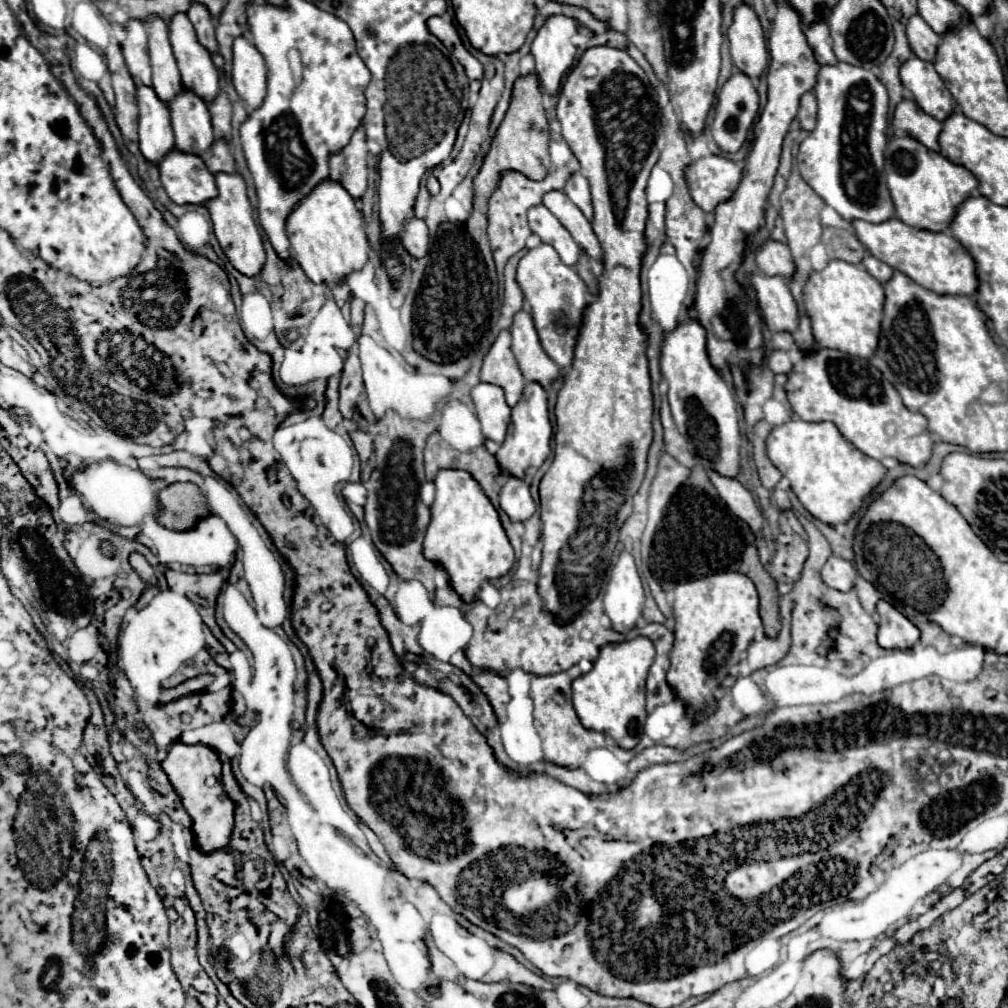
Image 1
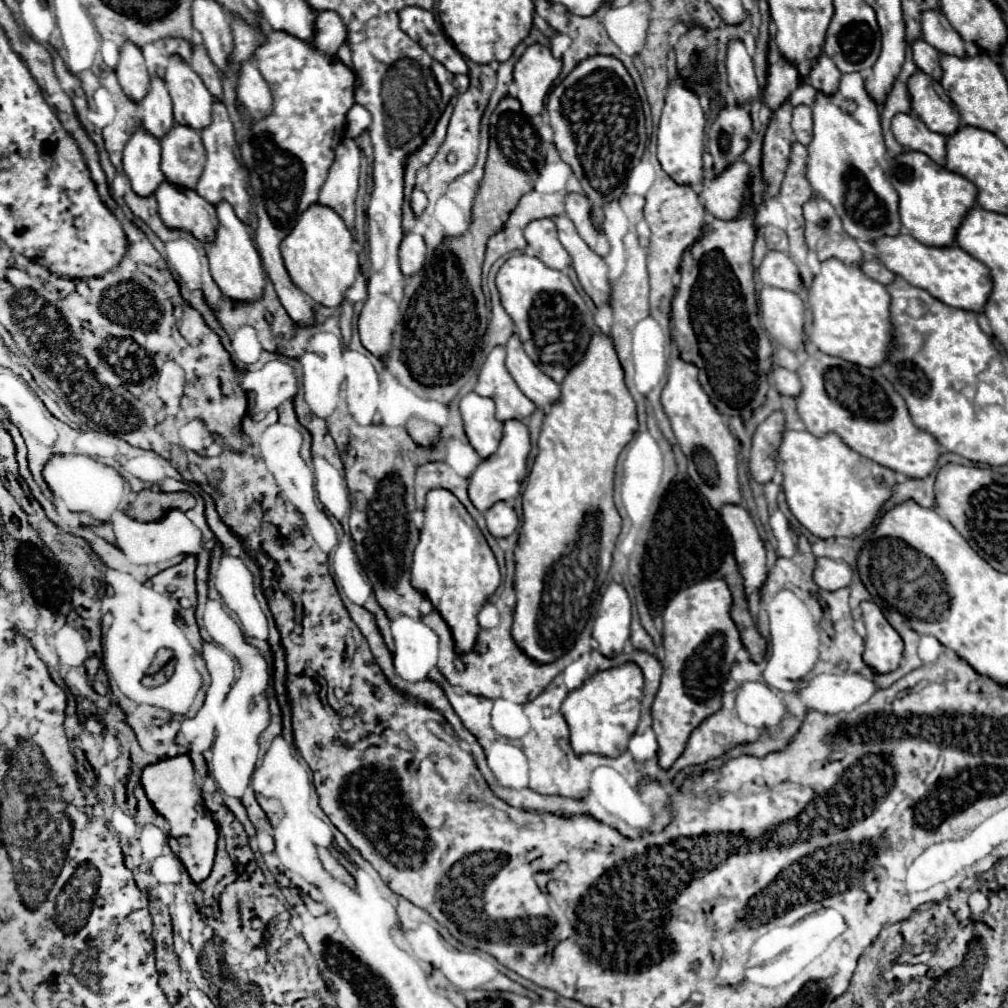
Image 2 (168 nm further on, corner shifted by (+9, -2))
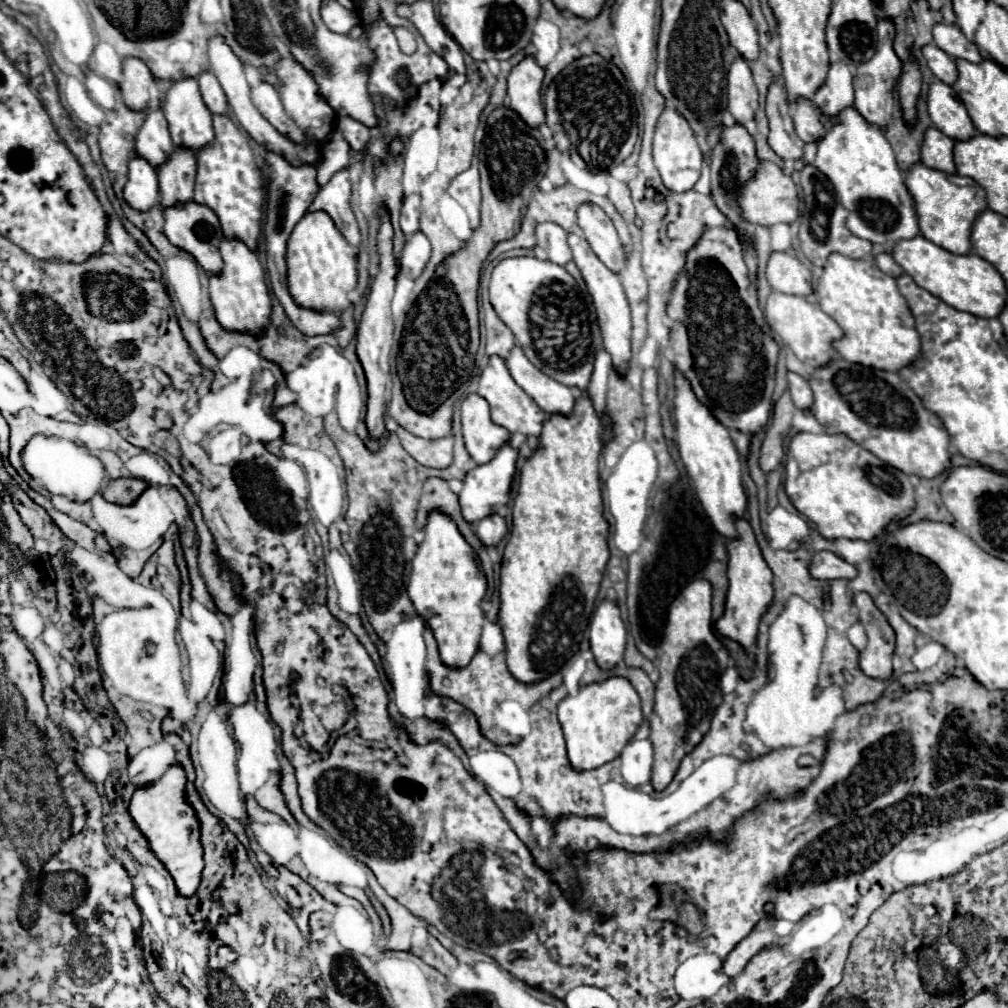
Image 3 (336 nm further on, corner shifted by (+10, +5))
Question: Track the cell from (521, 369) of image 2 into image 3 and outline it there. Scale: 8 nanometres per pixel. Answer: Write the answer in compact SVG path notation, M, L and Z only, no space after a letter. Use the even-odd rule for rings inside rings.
M518 345L510 351L506 365L508 365L512 379L538 403L538 407L542 411L564 413L564 415L572 413L574 391L570 387L550 379L540 369L536 369Z

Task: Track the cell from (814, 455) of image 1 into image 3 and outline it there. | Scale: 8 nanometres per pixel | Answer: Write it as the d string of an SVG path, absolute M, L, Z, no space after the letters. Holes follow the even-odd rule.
M796 433L790 443L788 443L788 453L786 453L786 479L784 479L784 489L786 489L786 495L788 499L792 501L792 505L802 513L806 515L814 525L816 525L816 531L826 537L826 539L838 539L838 537L846 537L846 539L864 539L864 541L870 541L874 539L890 521L896 521L896 519L902 519L906 517L912 507L914 507L914 485L910 481L910 477L906 473L902 473L900 469L880 461L876 455L872 455L870 451L862 449L856 441L852 441L848 435L844 433L838 433L838 435L828 435L828 433Z

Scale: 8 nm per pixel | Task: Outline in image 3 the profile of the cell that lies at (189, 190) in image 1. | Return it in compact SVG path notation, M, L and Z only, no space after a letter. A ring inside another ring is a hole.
M186 201L186 203L172 205L172 207L164 207L164 233L170 239L170 243L194 255L194 259L206 271L212 271L212 273L220 271L222 257L218 251L218 243L222 239L222 227L220 227L216 213L210 207L200 205L196 201Z

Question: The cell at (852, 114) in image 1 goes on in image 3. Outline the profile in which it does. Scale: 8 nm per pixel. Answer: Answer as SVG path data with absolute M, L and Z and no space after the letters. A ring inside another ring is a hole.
M846 107L834 117L832 129L818 145L814 167L830 179L840 203L852 213L846 219L846 227L856 237L872 243L896 243L912 239L920 233L918 221L914 221L914 205L910 205L910 197L906 197L902 171L894 161L890 143L886 141L882 129L868 123L856 107Z

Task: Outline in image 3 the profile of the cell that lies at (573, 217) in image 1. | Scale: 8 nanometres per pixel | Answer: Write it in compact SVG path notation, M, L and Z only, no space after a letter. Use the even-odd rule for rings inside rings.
M568 233L568 245L572 249L574 263L576 263L576 267L580 269L580 273L586 281L588 293L592 295L606 351L612 355L614 365L618 365L618 369L624 369L628 359L630 359L630 307L628 307L628 301L626 301L626 293L622 289L622 283L620 283L618 275L614 271L610 271L596 257L596 253L590 249L590 245L584 241L584 237L580 233Z

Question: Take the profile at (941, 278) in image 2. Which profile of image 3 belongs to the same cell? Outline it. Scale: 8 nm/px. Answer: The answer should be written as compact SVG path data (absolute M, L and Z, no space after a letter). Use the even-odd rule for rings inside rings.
M916 235L912 239L902 239L894 245L892 251L894 261L908 273L922 289L934 293L948 305L974 313L976 317L998 317L1002 311L1002 305L1006 301L1006 285L1002 275L982 257L976 253L966 253L966 255L954 255L932 241L924 239L922 235Z

